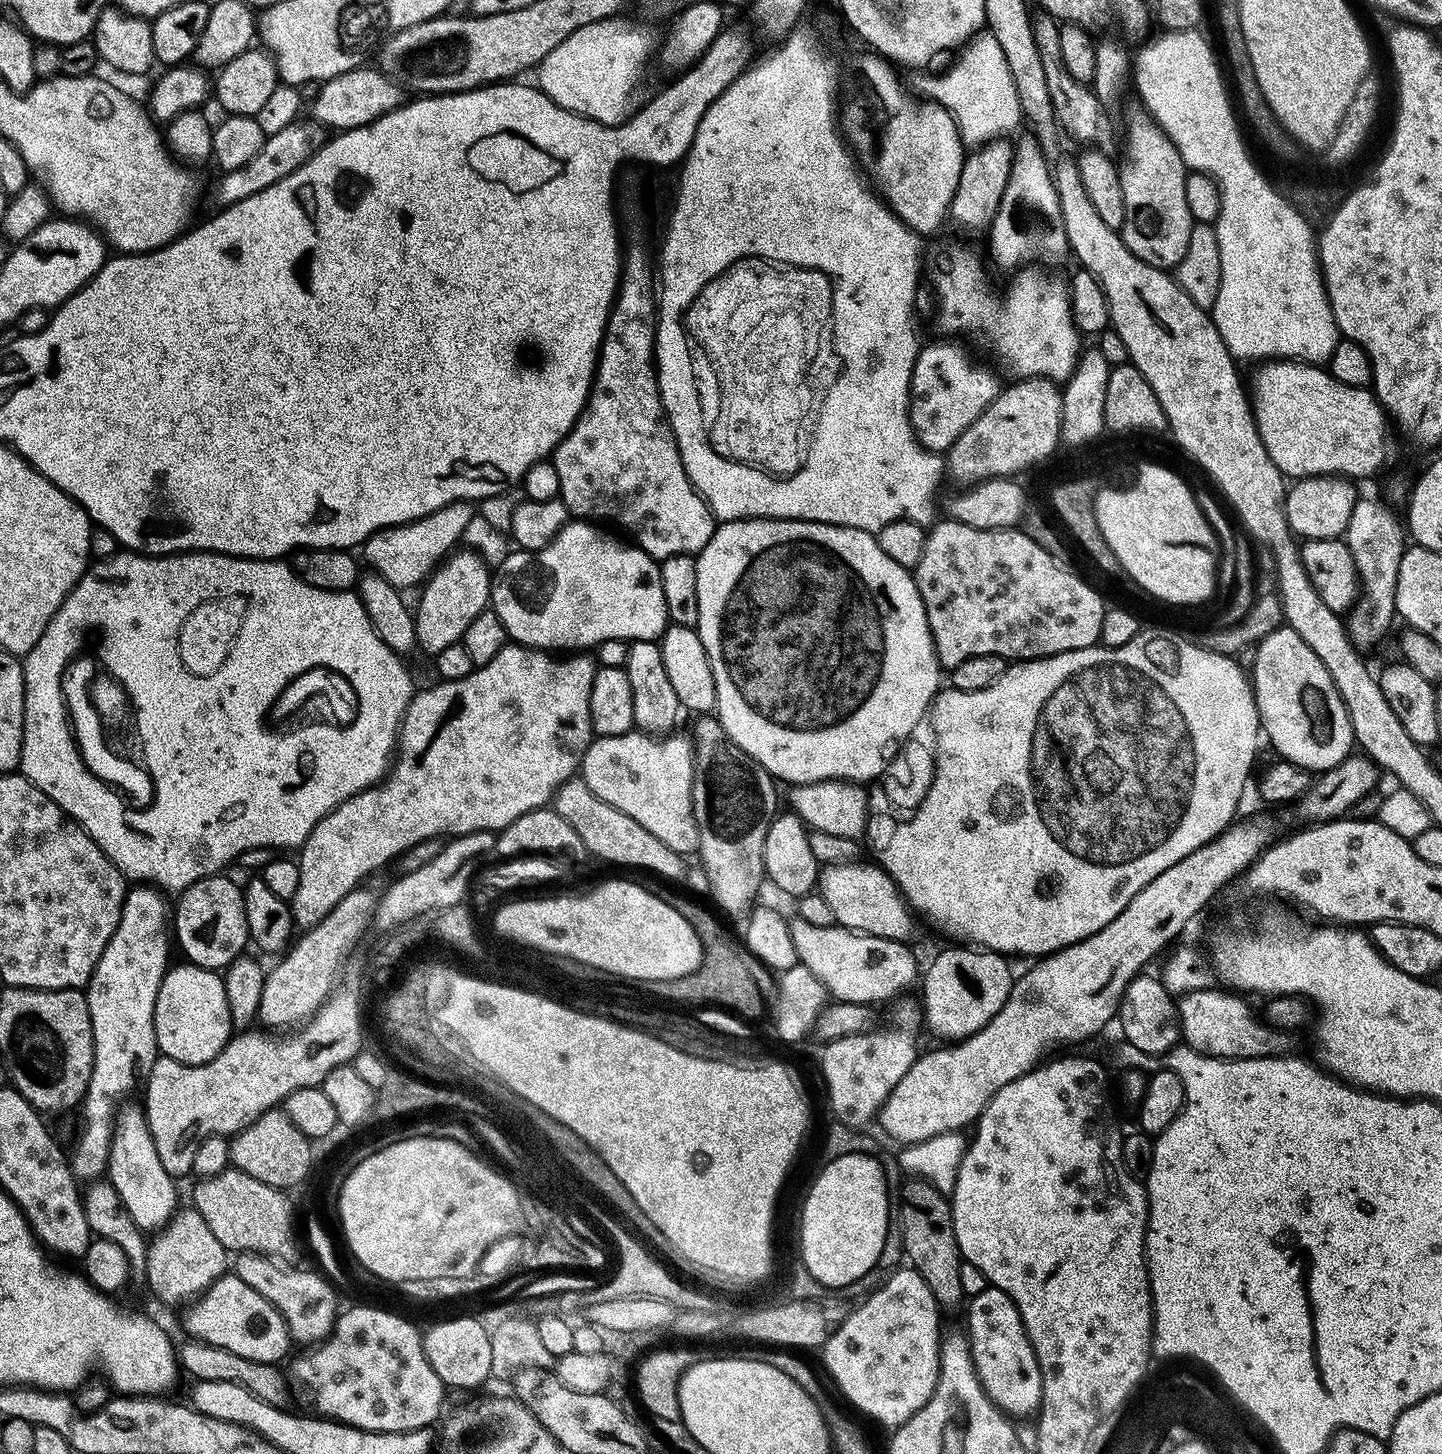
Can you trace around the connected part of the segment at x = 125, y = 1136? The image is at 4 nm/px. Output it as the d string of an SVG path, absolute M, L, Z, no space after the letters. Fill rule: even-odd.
M130 1101L117 1107L112 1120L106 1174L134 1223L143 1230L158 1230L172 1219L179 1207L177 1181L162 1166L143 1107Z

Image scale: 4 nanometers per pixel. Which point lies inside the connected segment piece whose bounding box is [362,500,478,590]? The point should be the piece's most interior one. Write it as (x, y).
(404, 554)

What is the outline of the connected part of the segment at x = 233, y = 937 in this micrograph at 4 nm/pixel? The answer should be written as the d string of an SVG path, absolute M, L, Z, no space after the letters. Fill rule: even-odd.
M228 874L215 876L203 876L198 882L194 882L189 888L179 893L177 904L174 904L174 940L180 943L180 948L185 952L187 963L197 964L200 968L223 970L249 947L250 937L248 923L246 922L246 910L244 909L244 893L241 885L235 884Z

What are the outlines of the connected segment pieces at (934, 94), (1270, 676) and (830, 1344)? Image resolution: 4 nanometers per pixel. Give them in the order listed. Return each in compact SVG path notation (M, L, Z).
M989 32L979 33L968 41L958 55L960 56L956 62L946 72L938 76L926 75L920 88L927 99L935 100L936 103L943 105L952 113L956 120L956 127L960 131L961 140L965 145L980 146L1005 135L1004 132L1012 130L1016 126L1019 127L1023 119L1021 104L1012 80L1012 74L1010 74L1010 68L1008 68L1008 62L1006 62L1006 56L1004 56L995 36Z
M1287 626L1275 628L1256 648L1257 660L1250 669L1250 681L1255 691L1256 706L1260 713L1260 727L1263 735L1281 752L1285 761L1307 769L1312 774L1323 774L1330 768L1336 767L1343 760L1348 759L1354 752L1354 737L1352 723L1348 717L1346 706L1330 678L1330 670L1298 638L1296 631Z
M900 1266L888 1277L890 1277L889 1280L886 1281L877 1292L870 1293L857 1308L855 1306L849 1311L845 1320L837 1326L832 1336L824 1343L822 1353L824 1353L824 1364L828 1367L828 1372L832 1375L833 1382L840 1387L841 1394L844 1395L862 1415L869 1416L870 1419L877 1420L880 1424L885 1424L888 1430L895 1430L899 1428L901 1424L905 1424L914 1414L918 1414L918 1410L922 1410L922 1406L926 1406L926 1402L932 1397L936 1389L938 1374L940 1373L940 1346L942 1343L940 1315L942 1315L942 1309L940 1305L936 1303L934 1294L930 1294L930 1286L926 1286L926 1278L922 1278L922 1274L916 1271L915 1268L911 1266Z

